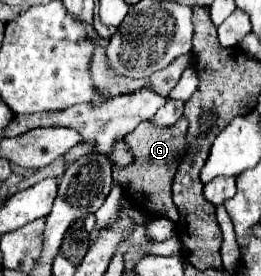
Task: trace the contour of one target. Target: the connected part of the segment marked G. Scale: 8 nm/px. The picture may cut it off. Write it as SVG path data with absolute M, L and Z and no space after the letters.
M184 117L178 119L178 123L172 127L154 127L150 121L142 121L132 133L128 133L124 137L126 145L134 153L134 163L130 163L126 167L118 167L116 163L112 163L114 183L120 185L126 195L134 195L134 197L126 197L126 199L134 209L142 211L142 215L146 219L166 217L172 223L176 223L180 219L176 205L172 203L170 187L172 187L172 179L174 179L176 167L180 163L180 157L186 151L186 139L184 139L186 129L188 129L188 121Z

